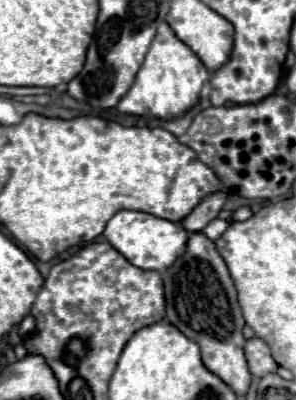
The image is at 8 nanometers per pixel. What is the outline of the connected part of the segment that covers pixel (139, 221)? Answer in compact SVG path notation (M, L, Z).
M119 210L109 222L103 232L107 242L119 250L133 266L145 268L145 270L165 270L169 268L187 246L189 232L179 222L169 222L163 218L157 218L153 214L145 212L131 212L131 210Z

